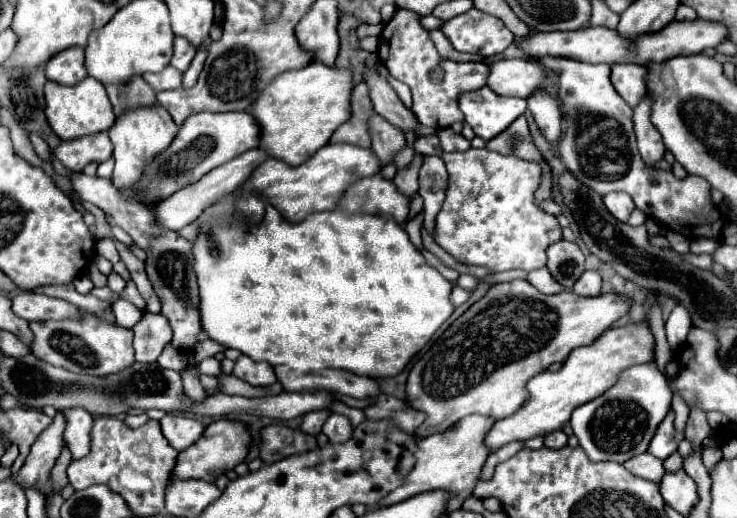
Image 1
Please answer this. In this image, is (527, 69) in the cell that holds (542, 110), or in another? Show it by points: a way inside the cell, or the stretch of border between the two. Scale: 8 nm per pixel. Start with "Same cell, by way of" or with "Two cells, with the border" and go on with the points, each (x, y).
Two cells, with the border (527, 99), (540, 85), (544, 85), (544, 87), (556, 99), (558, 99)

